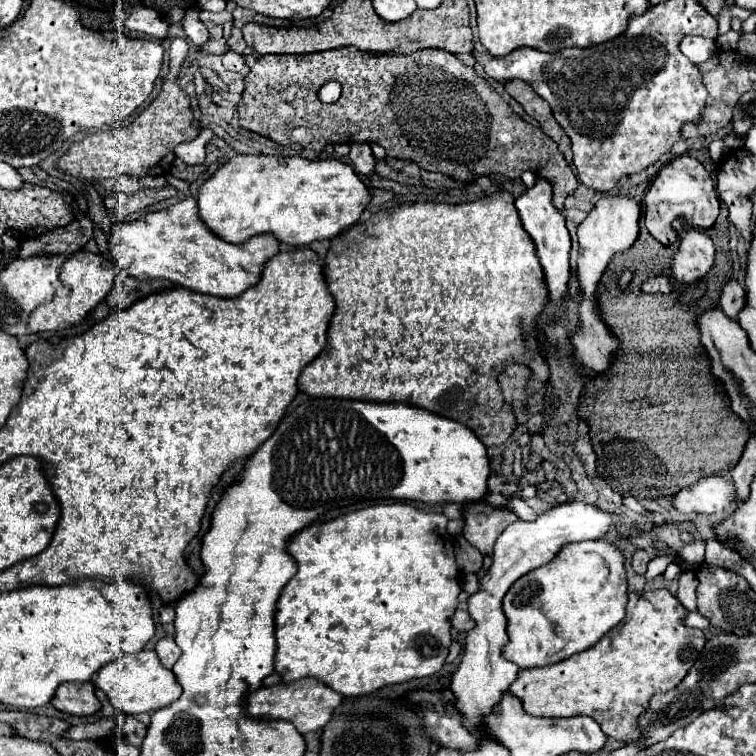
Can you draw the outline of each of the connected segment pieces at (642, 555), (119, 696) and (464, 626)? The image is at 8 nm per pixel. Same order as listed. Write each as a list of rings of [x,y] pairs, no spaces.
[[[638,550],[632,556],[631,565],[637,573],[644,575],[647,570],[647,565],[649,561],[650,561],[650,558],[647,555],[647,553],[643,550]]]
[[[148,649],[134,655],[122,655],[106,663],[98,671],[94,685],[108,695],[108,699],[118,711],[128,713],[128,715],[154,713],[162,707],[172,705],[172,701],[182,695],[182,687],[178,685],[174,673],[160,663],[156,651],[148,651]]]
[[[456,611],[450,619],[452,627],[456,627],[458,631],[470,631],[474,627],[474,619],[470,617],[468,611]]]

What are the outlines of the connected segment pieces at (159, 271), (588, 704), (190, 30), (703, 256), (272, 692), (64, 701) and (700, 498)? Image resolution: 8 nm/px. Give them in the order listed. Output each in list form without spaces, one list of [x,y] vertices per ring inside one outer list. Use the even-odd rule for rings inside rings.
[[[192,197],[172,205],[168,209],[148,213],[142,219],[114,225],[112,237],[110,237],[110,253],[116,261],[116,265],[126,269],[130,277],[134,277],[134,279],[166,279],[180,287],[186,287],[186,289],[192,289],[198,293],[206,293],[206,295],[216,295],[216,297],[234,297],[234,295],[244,293],[252,285],[256,285],[256,281],[260,281],[262,265],[272,255],[276,255],[278,249],[280,249],[280,243],[274,239],[274,235],[268,235],[268,233],[256,235],[240,245],[226,243],[224,239],[216,237],[206,227],[206,223],[202,223],[202,219],[198,215],[198,205]]]
[[[668,589],[628,595],[626,617],[594,647],[550,667],[524,669],[510,685],[526,711],[538,717],[592,717],[608,737],[618,741],[638,739],[636,719],[654,693],[674,689],[694,665],[706,645],[700,629],[684,625],[686,607]]]
[[[192,15],[184,17],[184,31],[186,31],[188,39],[198,47],[202,47],[208,41],[208,29],[204,27],[204,23],[200,19],[196,19]]]
[[[694,228],[682,230],[679,238],[680,247],[672,259],[672,277],[680,283],[692,283],[713,266],[715,246],[710,237]]]
[[[304,677],[292,683],[280,683],[272,687],[260,687],[248,695],[248,713],[258,719],[284,719],[294,723],[294,727],[304,735],[308,731],[322,729],[334,715],[334,709],[342,703],[342,695],[322,685],[316,677]]]
[[[62,683],[52,699],[58,711],[72,715],[92,715],[100,709],[92,683]]]
[[[716,475],[702,477],[672,497],[672,509],[682,515],[684,521],[694,521],[698,515],[722,513],[732,503],[738,503],[734,481]]]

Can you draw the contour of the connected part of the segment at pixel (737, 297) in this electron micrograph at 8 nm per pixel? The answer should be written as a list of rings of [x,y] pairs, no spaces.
[[[728,281],[722,289],[718,307],[722,309],[722,313],[726,313],[726,317],[736,321],[740,311],[746,307],[746,291],[736,281]]]

